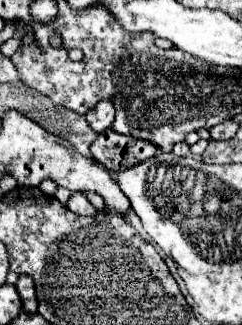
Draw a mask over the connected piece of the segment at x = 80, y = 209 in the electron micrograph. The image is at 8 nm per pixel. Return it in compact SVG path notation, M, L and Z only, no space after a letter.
M74 192L72 198L68 200L68 208L74 212L74 214L80 214L80 216L94 216L98 214L98 210L84 198L84 194L80 192Z

